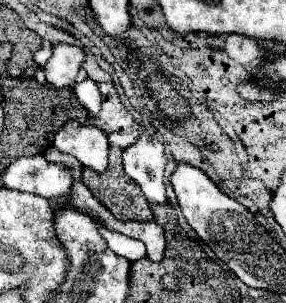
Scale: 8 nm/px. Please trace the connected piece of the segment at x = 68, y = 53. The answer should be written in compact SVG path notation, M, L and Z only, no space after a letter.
M55 44L51 60L43 66L47 82L55 88L73 88L77 72L85 60L85 54L79 46Z

